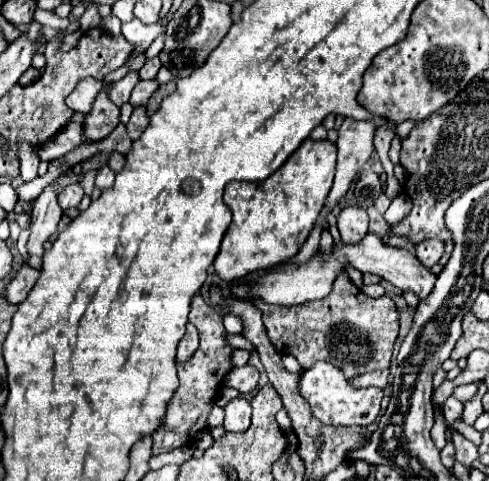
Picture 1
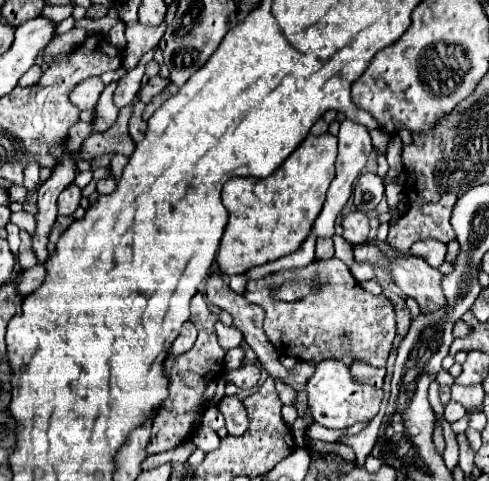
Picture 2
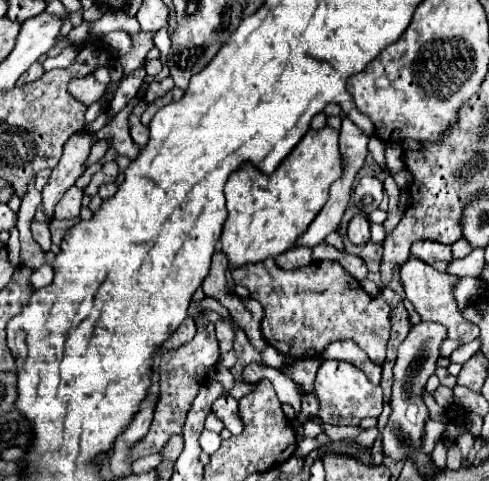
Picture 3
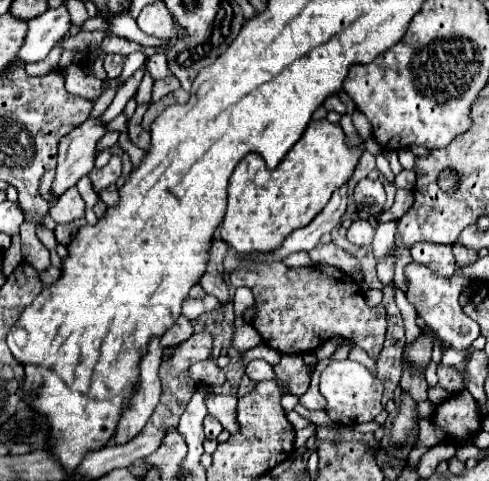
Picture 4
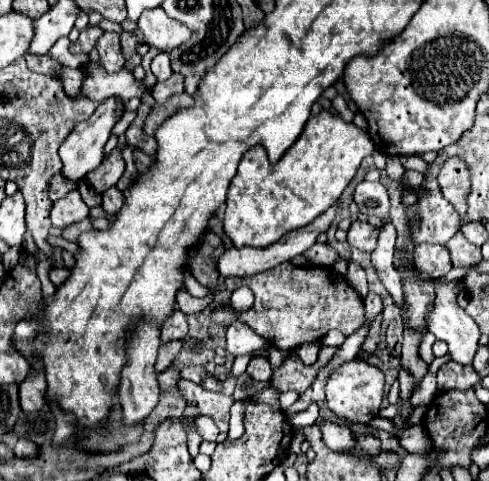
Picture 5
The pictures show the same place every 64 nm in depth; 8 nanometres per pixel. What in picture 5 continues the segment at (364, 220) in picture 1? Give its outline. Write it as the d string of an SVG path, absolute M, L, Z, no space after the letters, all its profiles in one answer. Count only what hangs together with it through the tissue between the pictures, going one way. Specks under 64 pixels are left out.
M354 220L350 230L348 230L348 244L352 248L372 252L376 248L376 242L378 242L378 232L380 232L380 228L372 226L364 220Z

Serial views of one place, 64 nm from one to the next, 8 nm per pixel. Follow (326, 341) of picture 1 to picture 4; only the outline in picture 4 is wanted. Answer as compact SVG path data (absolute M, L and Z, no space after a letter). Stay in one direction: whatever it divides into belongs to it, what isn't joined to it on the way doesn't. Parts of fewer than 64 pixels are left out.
M282 262L258 264L256 268L250 268L250 290L258 306L252 326L266 344L274 342L274 350L280 354L314 352L334 336L354 338L354 342L374 360L382 350L386 308L370 308L360 284L336 266L322 264L322 270L318 266L294 270L286 268Z

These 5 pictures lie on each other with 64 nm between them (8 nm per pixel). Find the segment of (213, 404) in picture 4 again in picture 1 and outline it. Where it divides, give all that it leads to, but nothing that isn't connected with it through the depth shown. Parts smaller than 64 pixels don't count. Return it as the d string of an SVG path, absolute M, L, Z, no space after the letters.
M242 396L234 398L226 408L226 418L224 418L224 428L230 432L244 432L250 426L250 416L252 416L252 406L248 400Z

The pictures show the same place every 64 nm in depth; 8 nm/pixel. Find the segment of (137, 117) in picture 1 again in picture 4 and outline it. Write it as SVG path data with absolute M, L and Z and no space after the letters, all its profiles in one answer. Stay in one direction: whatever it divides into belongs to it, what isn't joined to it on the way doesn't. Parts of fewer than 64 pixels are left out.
M140 104L140 106L136 108L136 112L134 112L134 116L128 120L128 136L130 136L130 140L132 140L136 146L140 146L142 150L148 150L148 146L150 146L150 140L144 140L144 132L146 132L146 130L140 126L146 108L148 108L148 104Z

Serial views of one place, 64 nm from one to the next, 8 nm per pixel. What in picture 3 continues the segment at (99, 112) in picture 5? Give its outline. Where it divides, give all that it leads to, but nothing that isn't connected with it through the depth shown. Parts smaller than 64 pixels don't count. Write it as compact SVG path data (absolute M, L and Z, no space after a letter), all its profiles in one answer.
M72 134L64 144L64 154L58 166L52 170L48 184L42 190L42 208L48 222L52 220L56 202L70 186L74 186L76 178L84 172L84 160L88 158L92 144L94 144L94 134Z

